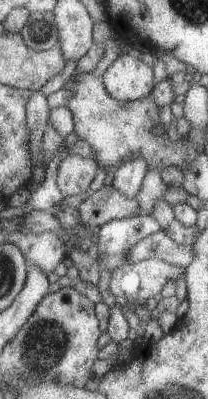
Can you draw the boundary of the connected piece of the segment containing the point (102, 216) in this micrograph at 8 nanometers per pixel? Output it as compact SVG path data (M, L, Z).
M113 185L103 186L78 206L82 224L100 228L109 221L139 215L138 199L129 198Z

